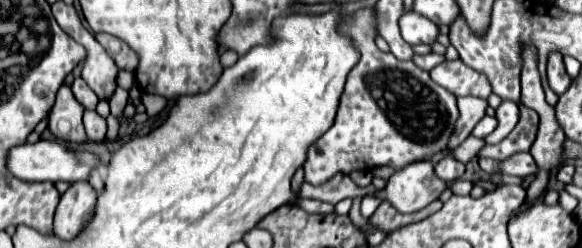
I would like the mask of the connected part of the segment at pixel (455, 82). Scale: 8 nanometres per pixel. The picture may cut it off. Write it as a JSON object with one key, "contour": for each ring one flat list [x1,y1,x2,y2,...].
{"contour":[[460,59,444,61,444,63,436,65,430,71,430,77,434,83,442,85,444,89,454,93,456,97,462,97,462,95,488,97,490,95,488,79,482,73,464,65]]}

